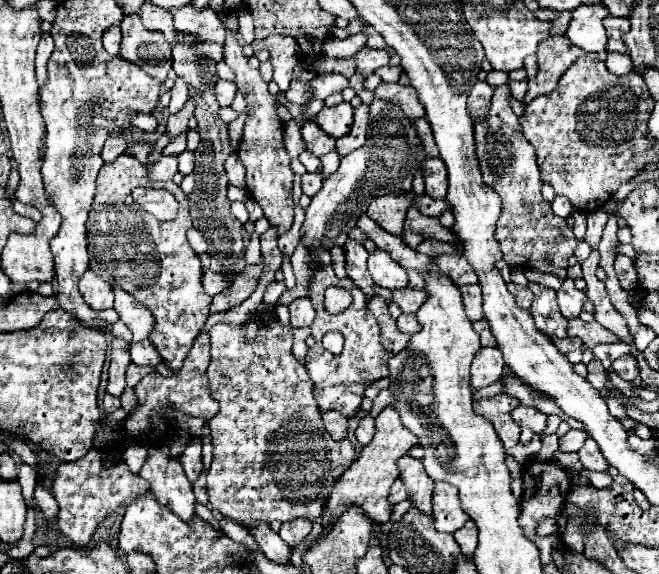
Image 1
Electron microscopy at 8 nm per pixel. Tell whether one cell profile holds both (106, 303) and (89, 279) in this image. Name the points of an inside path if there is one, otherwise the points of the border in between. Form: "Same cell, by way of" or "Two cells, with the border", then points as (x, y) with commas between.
Same cell, by way of (97, 295)

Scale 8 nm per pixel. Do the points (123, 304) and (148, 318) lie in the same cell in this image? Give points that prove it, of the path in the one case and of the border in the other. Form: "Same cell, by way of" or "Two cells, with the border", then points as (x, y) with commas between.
Same cell, by way of (134, 313)

